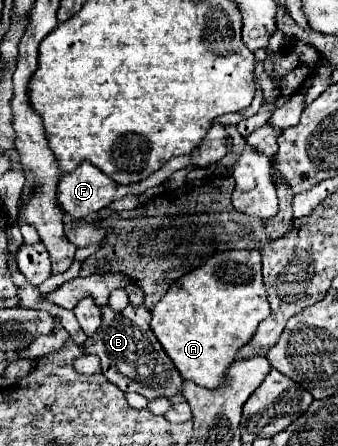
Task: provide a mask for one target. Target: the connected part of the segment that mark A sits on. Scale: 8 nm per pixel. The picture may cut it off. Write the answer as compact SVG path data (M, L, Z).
M257 249L225 251L185 273L169 287L151 311L151 329L179 373L201 387L219 385L237 351L253 337L257 325L271 313Z

